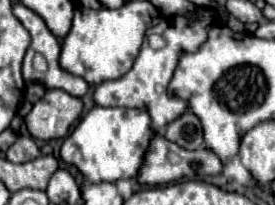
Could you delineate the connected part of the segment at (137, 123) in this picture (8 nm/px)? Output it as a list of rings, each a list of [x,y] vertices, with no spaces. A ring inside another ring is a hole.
[[[94,106],[74,128],[74,132],[64,140],[60,156],[62,160],[74,164],[88,182],[116,182],[120,178],[134,178],[150,148],[152,138],[158,132],[152,126],[152,118],[146,108],[104,108]]]

